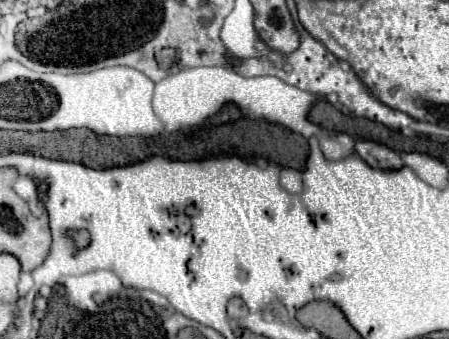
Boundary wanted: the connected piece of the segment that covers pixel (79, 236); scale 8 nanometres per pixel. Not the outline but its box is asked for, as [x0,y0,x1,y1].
[67,229,91,249]

